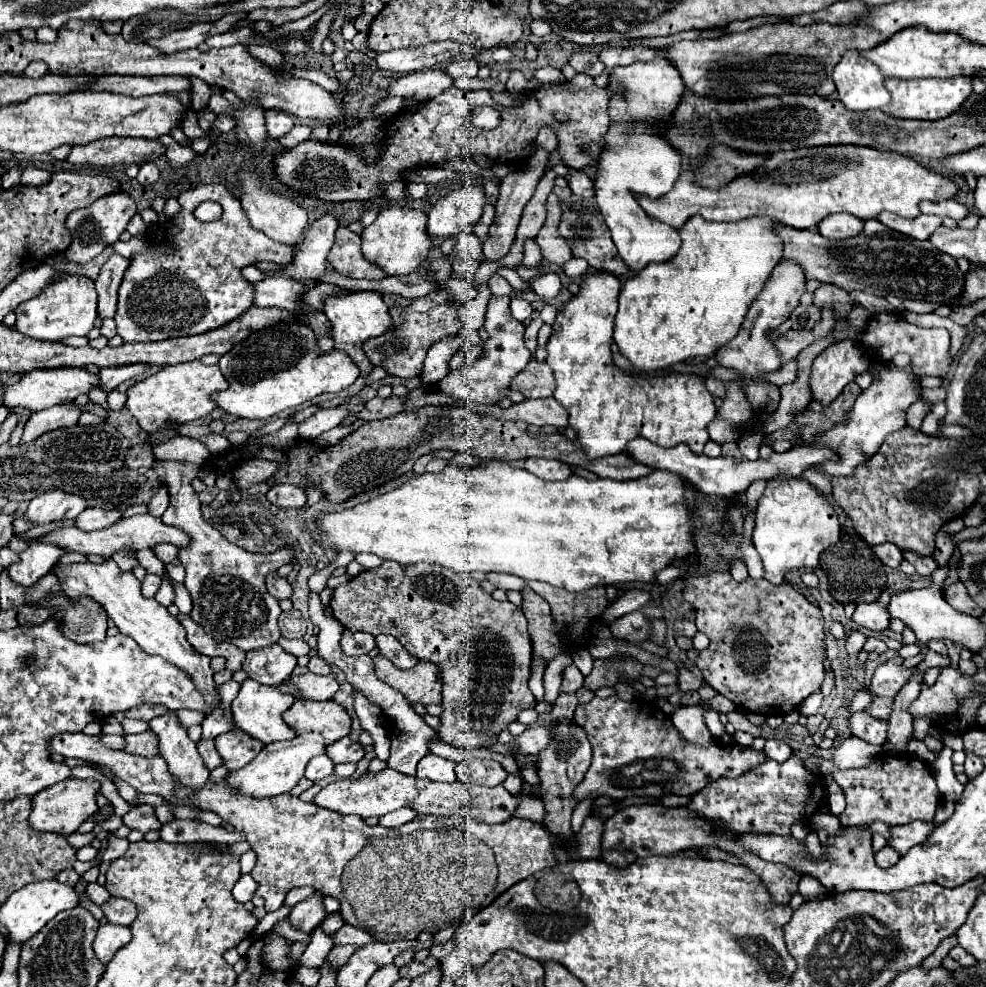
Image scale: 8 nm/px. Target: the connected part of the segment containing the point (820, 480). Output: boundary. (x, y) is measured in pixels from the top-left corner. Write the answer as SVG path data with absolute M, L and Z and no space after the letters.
M809 468L801 474L801 477L817 487L824 495L832 494L832 478L830 475L821 473L814 468Z

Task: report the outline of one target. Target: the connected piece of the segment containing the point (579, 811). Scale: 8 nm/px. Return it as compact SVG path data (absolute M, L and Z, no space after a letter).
M583 801L573 809L573 819L571 819L571 829L577 833L585 821L585 817L591 813L591 801Z

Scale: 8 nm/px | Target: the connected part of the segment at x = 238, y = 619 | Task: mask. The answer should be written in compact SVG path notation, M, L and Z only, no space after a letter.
M155 459L151 467L167 487L171 499L161 521L183 529L191 537L191 543L179 551L179 561L183 563L187 573L183 583L193 599L191 619L199 623L213 639L231 643L243 651L275 645L281 637L277 627L281 607L277 599L267 593L265 577L269 571L275 571L281 565L289 563L293 551L285 547L275 553L249 553L229 543L201 515L201 501L191 487L191 479L197 477L197 465L187 461Z

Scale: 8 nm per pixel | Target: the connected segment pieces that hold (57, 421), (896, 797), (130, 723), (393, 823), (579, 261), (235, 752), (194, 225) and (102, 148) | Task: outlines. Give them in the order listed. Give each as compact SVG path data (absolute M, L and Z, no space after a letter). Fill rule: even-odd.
M55 405L51 409L35 411L29 417L29 421L25 423L23 437L21 437L21 445L31 443L33 439L41 437L47 431L73 427L73 425L77 425L77 419L79 419L79 409L69 409L67 405Z
M913 755L887 757L871 761L869 767L840 770L829 766L837 785L847 797L847 809L839 815L843 827L883 821L887 825L907 825L913 821L933 823L933 815L941 793L937 789L935 777L927 763L915 759Z
M125 718L122 722L121 725L123 727L125 735L127 734L138 734L143 731L147 730L147 726L149 729L149 724L145 721L140 721L140 720L134 720L134 719L128 719Z
M399 809L399 811L393 811L393 813L387 813L379 819L379 825L381 827L399 827L399 825L405 825L407 821L413 821L417 813L413 813L413 809Z
M573 257L563 266L563 272L572 278L578 277L585 273L588 268L588 263L585 259Z
M229 731L215 737L215 747L223 759L223 765L229 771L235 771L247 765L263 749L263 743L243 731Z
M201 185L179 195L181 213L161 225L161 241L175 249L171 257L157 253L141 253L131 259L119 287L119 303L115 313L117 333L123 341L163 341L171 337L199 335L217 329L239 317L253 305L253 287L239 271L257 261L291 261L293 249L269 241L251 227L241 203L223 185ZM203 201L215 201L223 207L219 221L203 223L191 213Z
M105 137L89 145L75 145L67 157L69 163L89 165L141 165L165 153L159 141L137 141L121 137Z

